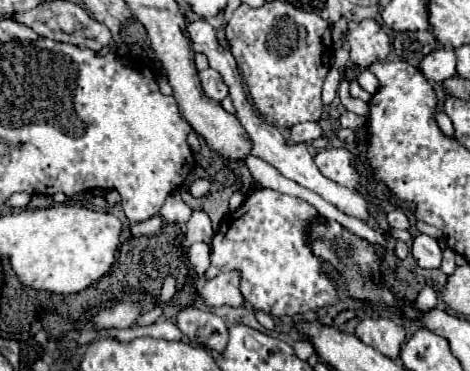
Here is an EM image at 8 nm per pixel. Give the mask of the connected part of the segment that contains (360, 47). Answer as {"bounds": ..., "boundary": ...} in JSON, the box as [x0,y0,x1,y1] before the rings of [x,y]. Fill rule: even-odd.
{"bounds":[349,19,391,69],"boundary":[[[365,19],[361,23],[357,23],[349,35],[349,55],[351,61],[361,67],[367,69],[373,63],[381,63],[389,57],[391,53],[391,39],[385,33],[385,29],[373,21],[373,19]]]}

